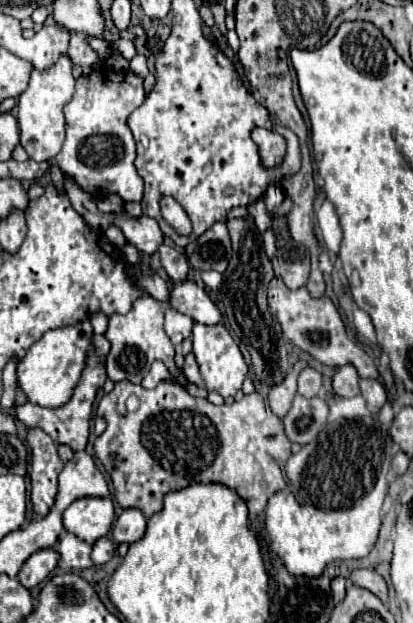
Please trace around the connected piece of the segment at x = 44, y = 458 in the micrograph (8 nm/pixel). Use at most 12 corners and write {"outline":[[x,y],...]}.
{"outline":[[28,430],[32,506],[46,516],[64,462],[54,440]]}

